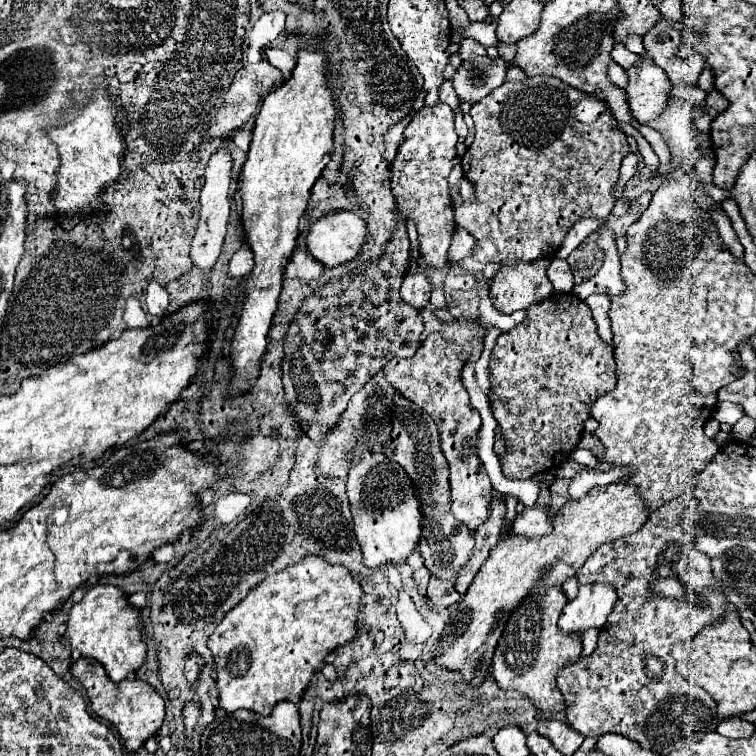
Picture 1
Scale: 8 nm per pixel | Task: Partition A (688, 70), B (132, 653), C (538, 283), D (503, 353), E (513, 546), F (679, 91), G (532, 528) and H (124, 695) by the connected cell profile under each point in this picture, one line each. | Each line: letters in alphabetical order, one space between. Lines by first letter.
A F
B
C
D
E
G
H

